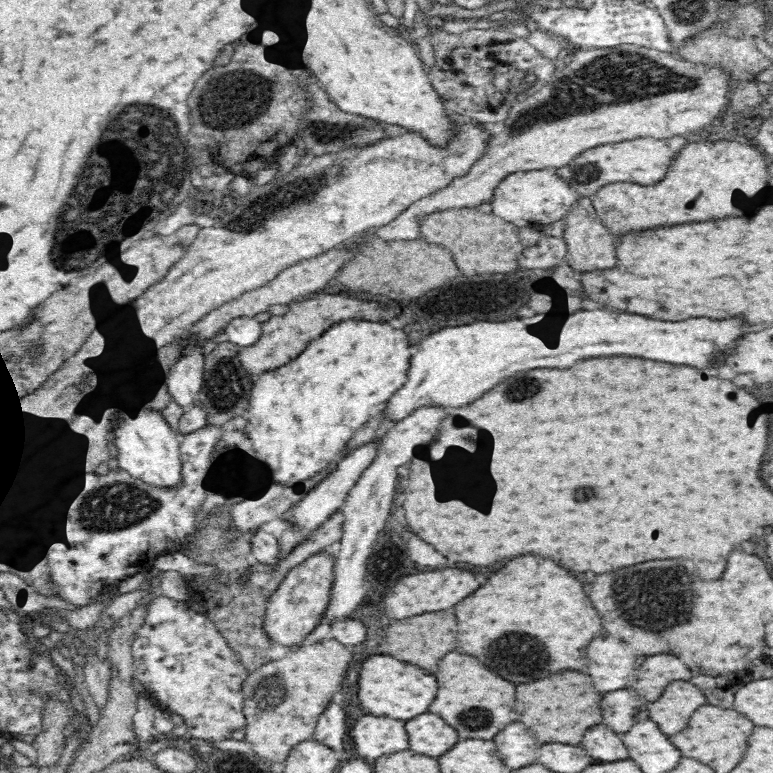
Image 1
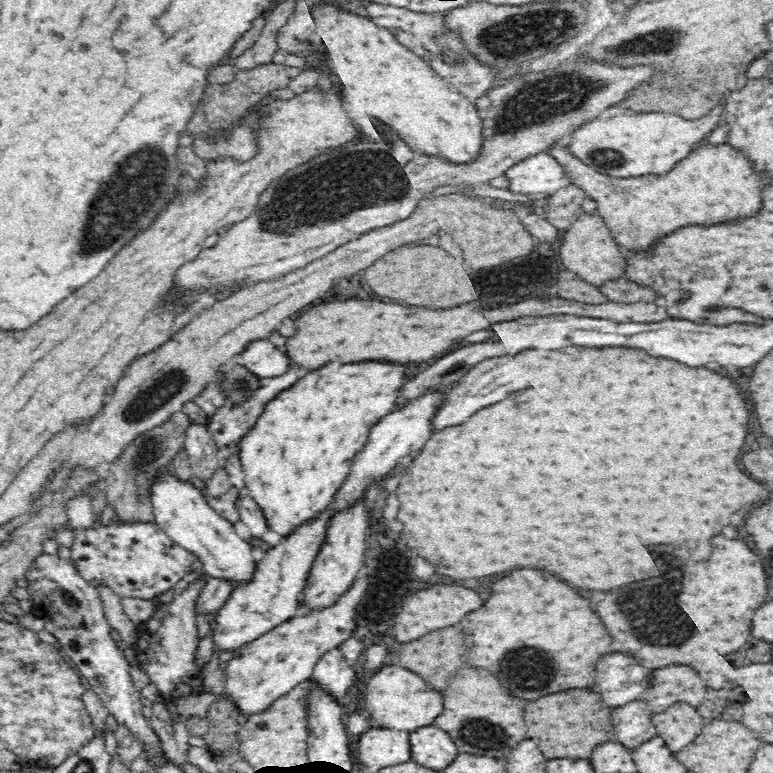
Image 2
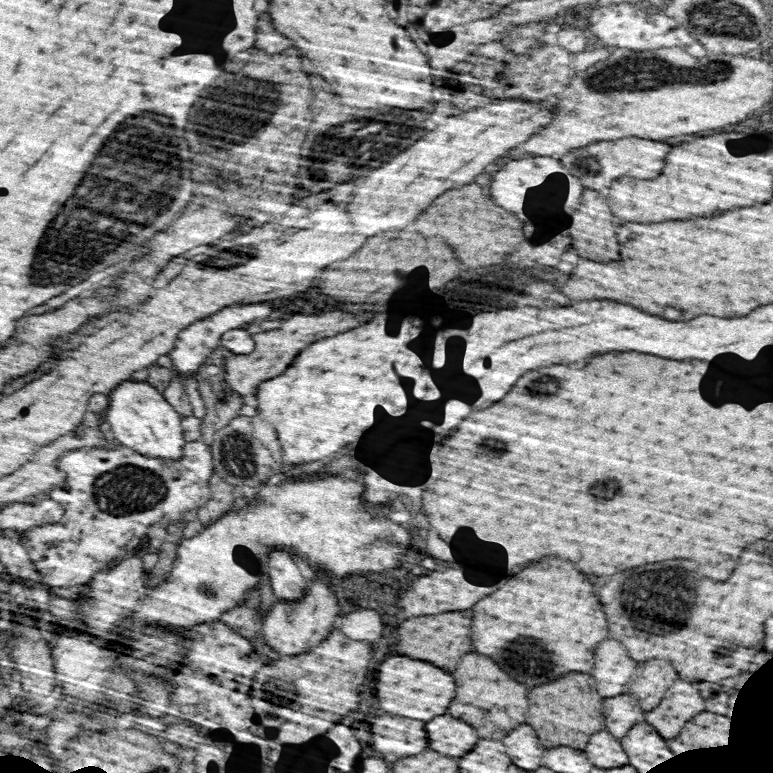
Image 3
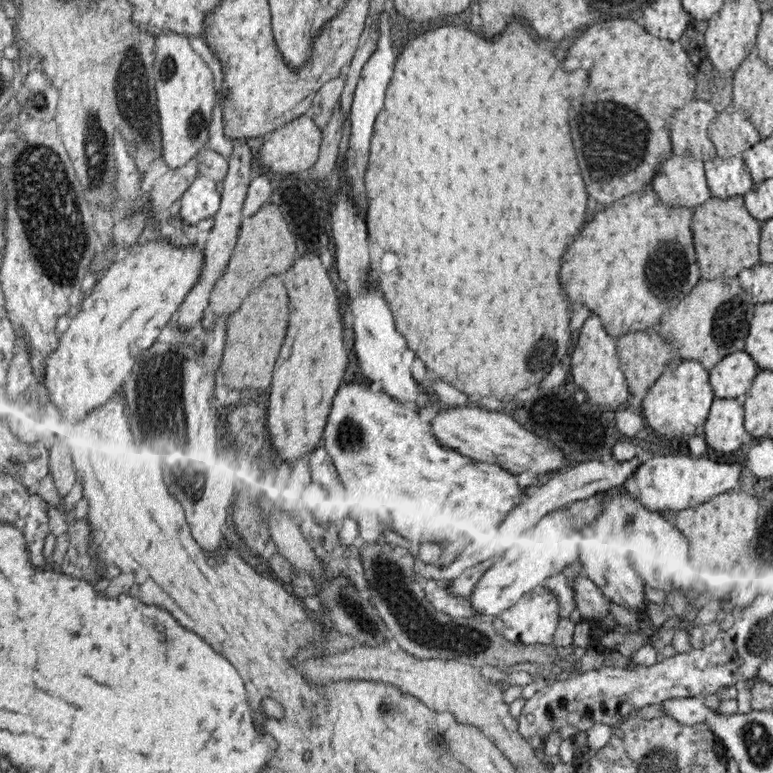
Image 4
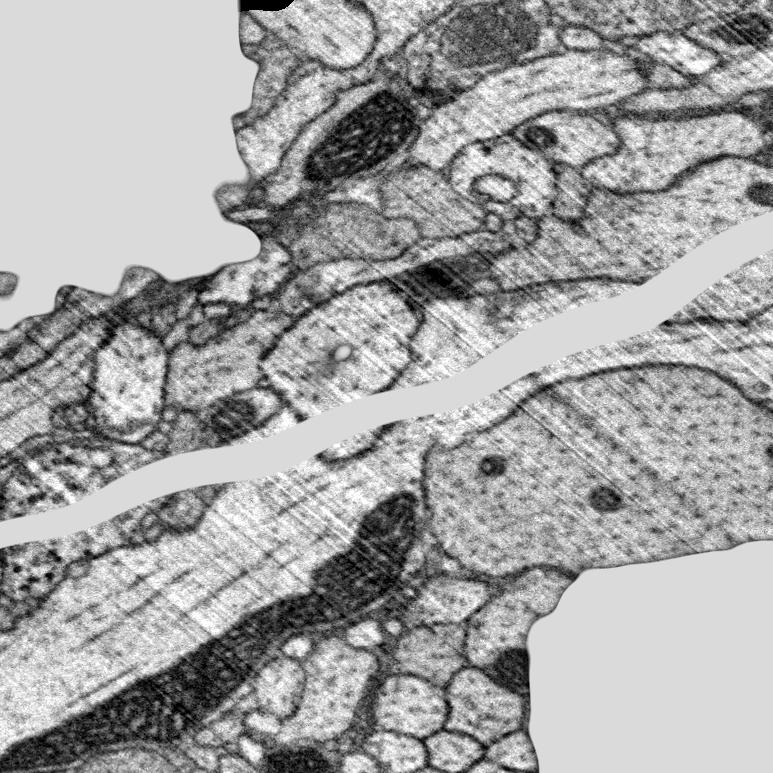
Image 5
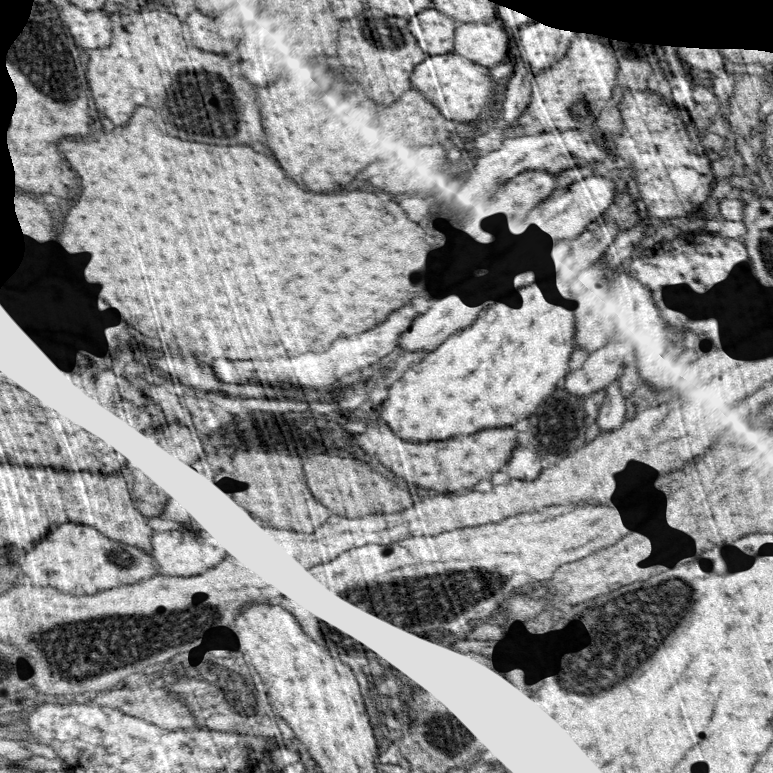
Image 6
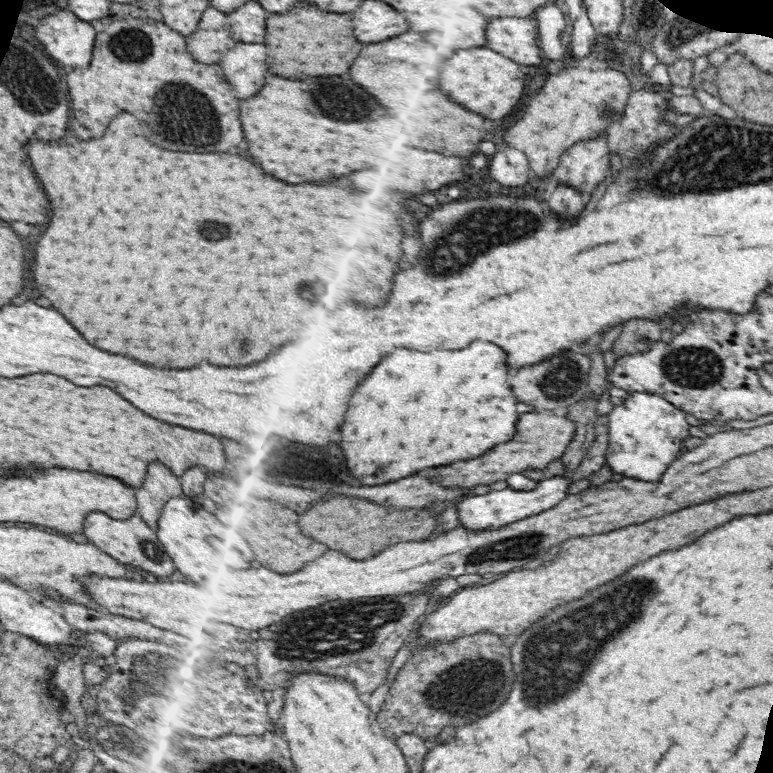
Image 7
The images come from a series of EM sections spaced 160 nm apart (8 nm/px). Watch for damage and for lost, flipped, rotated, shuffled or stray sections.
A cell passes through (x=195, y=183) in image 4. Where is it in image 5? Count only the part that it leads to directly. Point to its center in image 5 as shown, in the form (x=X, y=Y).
(x=534, y=175)

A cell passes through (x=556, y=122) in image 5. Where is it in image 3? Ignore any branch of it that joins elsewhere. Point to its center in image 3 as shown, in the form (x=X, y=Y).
(x=597, y=166)

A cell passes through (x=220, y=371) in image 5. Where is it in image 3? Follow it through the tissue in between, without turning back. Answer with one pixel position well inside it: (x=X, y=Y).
(x=277, y=348)

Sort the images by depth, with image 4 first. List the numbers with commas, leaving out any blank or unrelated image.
4, 2, 6, 1, 3, 7, 5

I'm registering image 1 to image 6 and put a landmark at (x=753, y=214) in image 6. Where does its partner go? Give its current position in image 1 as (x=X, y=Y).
(x=78, y=619)

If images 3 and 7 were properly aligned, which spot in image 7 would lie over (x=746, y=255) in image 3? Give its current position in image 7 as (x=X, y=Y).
(x=25, y=416)

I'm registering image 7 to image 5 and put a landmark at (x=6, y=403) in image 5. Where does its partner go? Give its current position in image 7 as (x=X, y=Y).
(x=766, y=466)

